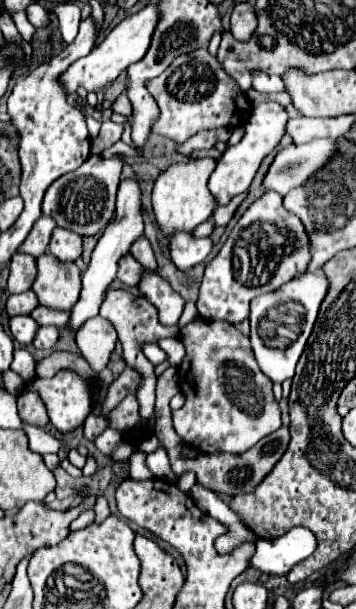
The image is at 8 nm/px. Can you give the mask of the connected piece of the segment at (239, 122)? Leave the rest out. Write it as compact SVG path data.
M207 48L175 58L175 62L169 64L169 70L153 82L147 82L147 90L159 106L159 116L153 120L151 130L175 144L183 144L201 130L243 126L251 114L249 98Z

